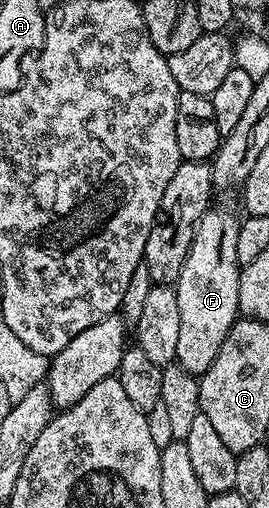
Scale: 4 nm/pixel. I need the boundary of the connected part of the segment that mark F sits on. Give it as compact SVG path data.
M217 206L210 207L197 224L191 250L187 254L187 262L175 285L179 298L179 343L175 346L176 363L192 374L207 371L211 362L215 362L215 354L219 354L219 346L223 346L231 326L239 318L237 307L239 306L239 278L242 265L238 264L235 258L235 238L239 238L238 223L239 216L235 213L228 212L225 208L217 208Z

